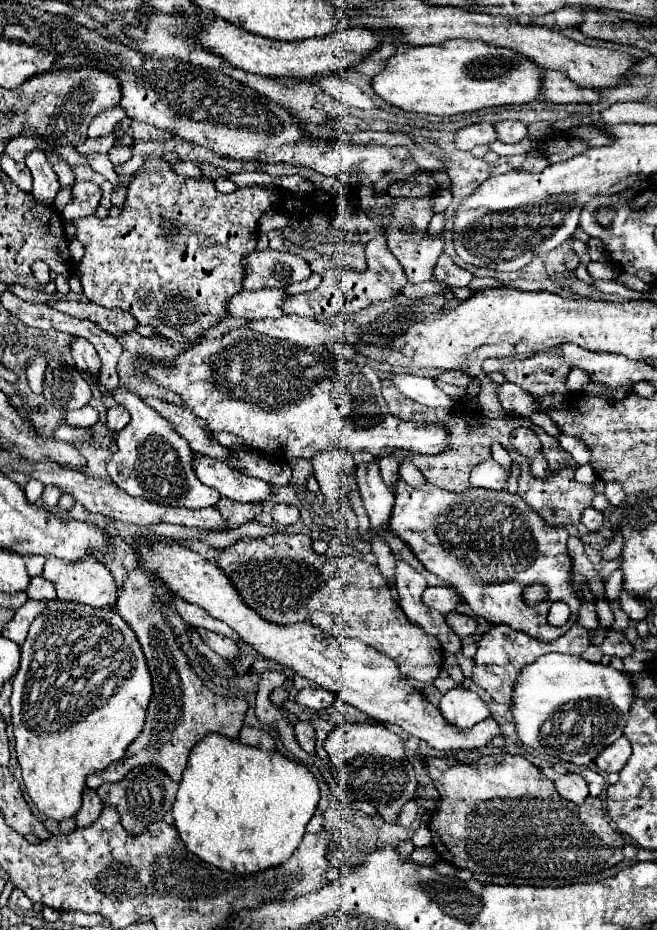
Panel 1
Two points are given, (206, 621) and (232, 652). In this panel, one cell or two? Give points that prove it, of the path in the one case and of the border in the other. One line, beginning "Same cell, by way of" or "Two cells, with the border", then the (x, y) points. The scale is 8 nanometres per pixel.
Two cells, with the border (195, 629), (208, 629), (209, 631), (220, 633), (225, 637), (230, 637), (231, 639), (233, 639), (233, 641), (236, 642)

